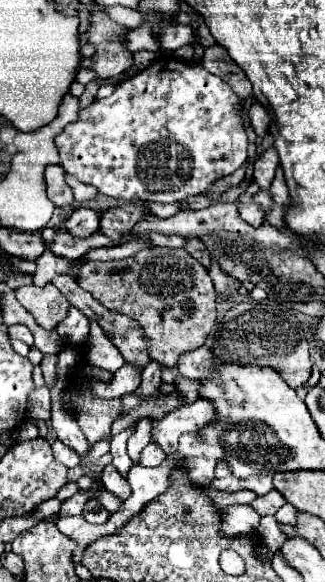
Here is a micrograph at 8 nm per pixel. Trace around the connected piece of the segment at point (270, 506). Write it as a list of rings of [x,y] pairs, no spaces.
[[[273,489],[273,491],[269,491],[267,495],[257,497],[257,499],[251,501],[249,505],[263,517],[263,515],[275,515],[275,513],[279,511],[279,507],[285,505],[285,499],[279,495],[279,491]]]

